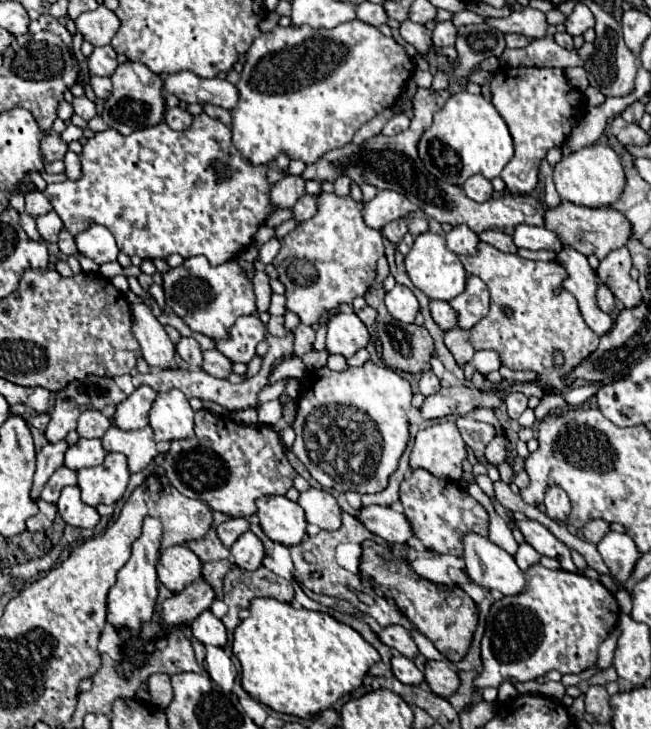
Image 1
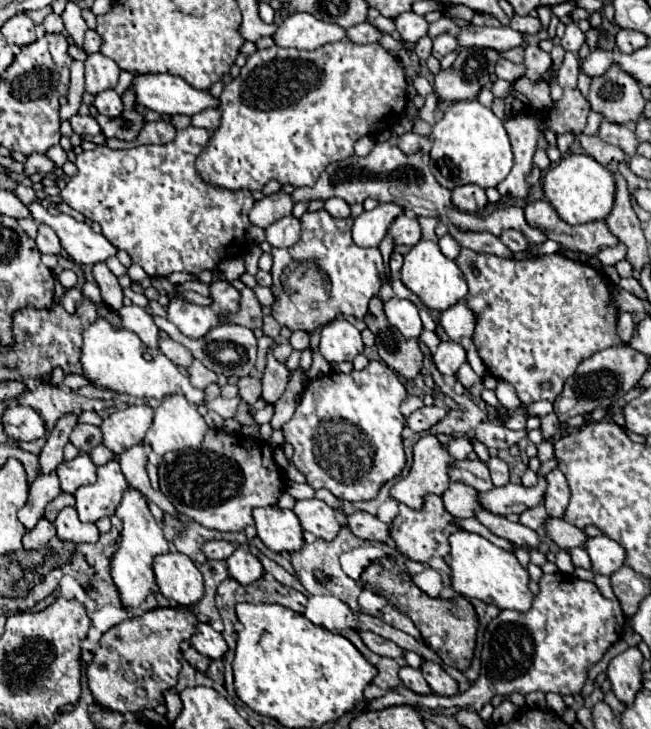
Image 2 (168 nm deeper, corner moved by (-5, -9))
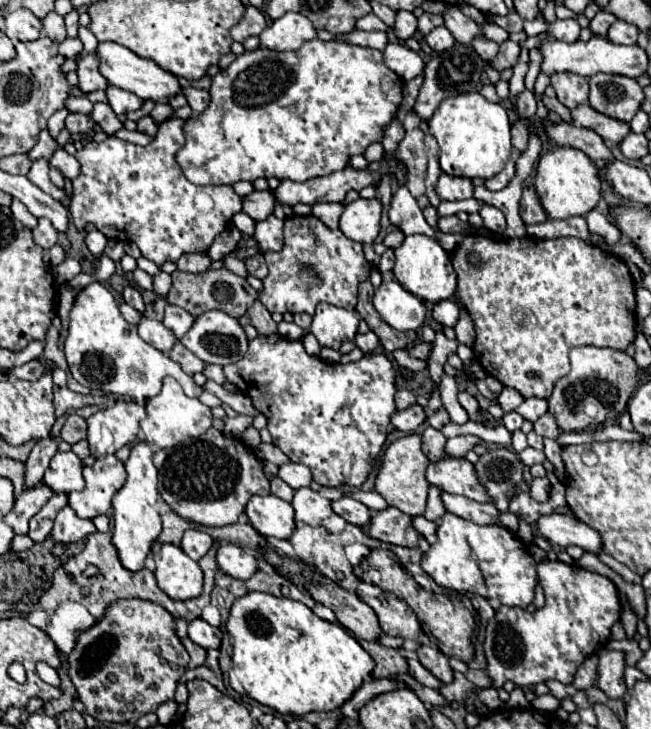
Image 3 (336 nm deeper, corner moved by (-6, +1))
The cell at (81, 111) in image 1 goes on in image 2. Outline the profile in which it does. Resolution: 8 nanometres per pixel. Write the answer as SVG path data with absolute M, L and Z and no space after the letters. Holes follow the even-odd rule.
M74 114L72 118L70 118L70 124L72 124L72 130L76 132L76 134L80 134L80 136L86 136L86 134L90 134L90 136L94 136L94 134L100 134L102 130L100 130L100 124L96 122L96 118L94 116L82 116L82 114Z

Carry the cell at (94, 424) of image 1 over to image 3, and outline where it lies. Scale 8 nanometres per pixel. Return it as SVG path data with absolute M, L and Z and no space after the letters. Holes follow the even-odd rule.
M71 412L63 424L63 430L61 430L61 440L69 442L69 444L75 444L79 440L83 440L87 436L87 420L77 416L75 412Z

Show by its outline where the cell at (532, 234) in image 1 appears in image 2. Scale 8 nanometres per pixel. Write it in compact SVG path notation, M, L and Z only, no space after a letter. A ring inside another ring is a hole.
M506 230L506 232L502 232L500 240L502 240L512 252L528 252L528 248L530 248L528 238L526 238L522 232L518 232L518 230Z

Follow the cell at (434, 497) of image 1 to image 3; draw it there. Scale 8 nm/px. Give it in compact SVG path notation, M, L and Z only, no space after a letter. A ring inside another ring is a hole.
M387 508L383 512L371 514L367 530L371 538L377 538L387 544L397 544L397 546L411 548L417 546L419 540L419 532L411 526L411 516L395 508Z

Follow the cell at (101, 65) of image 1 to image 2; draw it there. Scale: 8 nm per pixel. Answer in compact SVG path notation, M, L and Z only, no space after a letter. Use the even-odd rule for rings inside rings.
M90 54L86 60L86 92L98 94L108 88L116 88L120 68L104 54Z

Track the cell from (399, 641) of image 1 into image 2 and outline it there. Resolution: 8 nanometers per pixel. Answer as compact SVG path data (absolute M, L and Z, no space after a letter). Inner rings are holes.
M364 630L360 632L360 636L362 636L364 644L366 644L372 652L376 652L376 654L380 654L380 656L394 658L394 660L404 658L404 650L402 650L396 642L392 642L392 640L386 640L386 638L382 638L382 636L374 634L374 632L364 632Z

